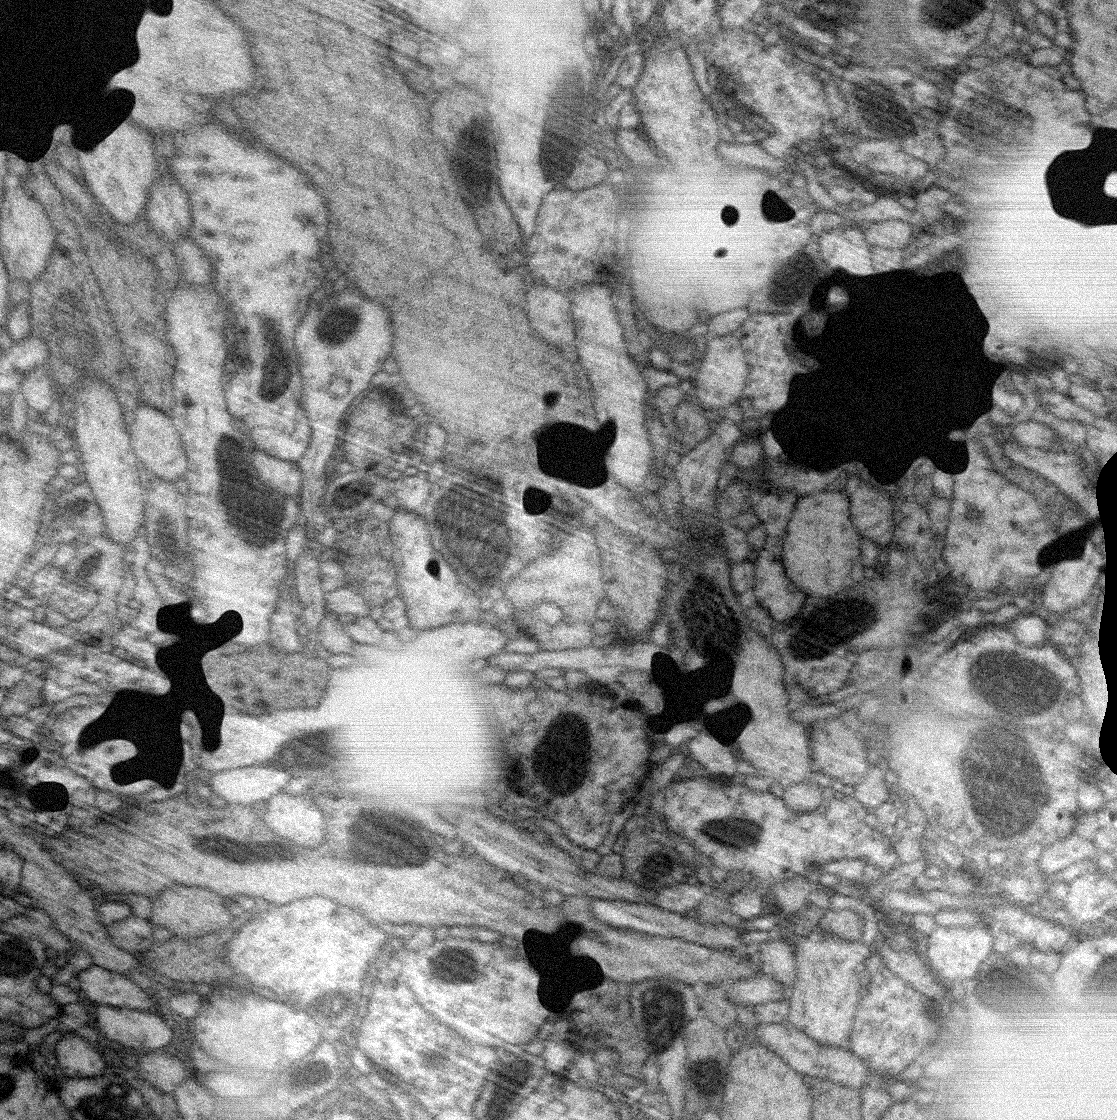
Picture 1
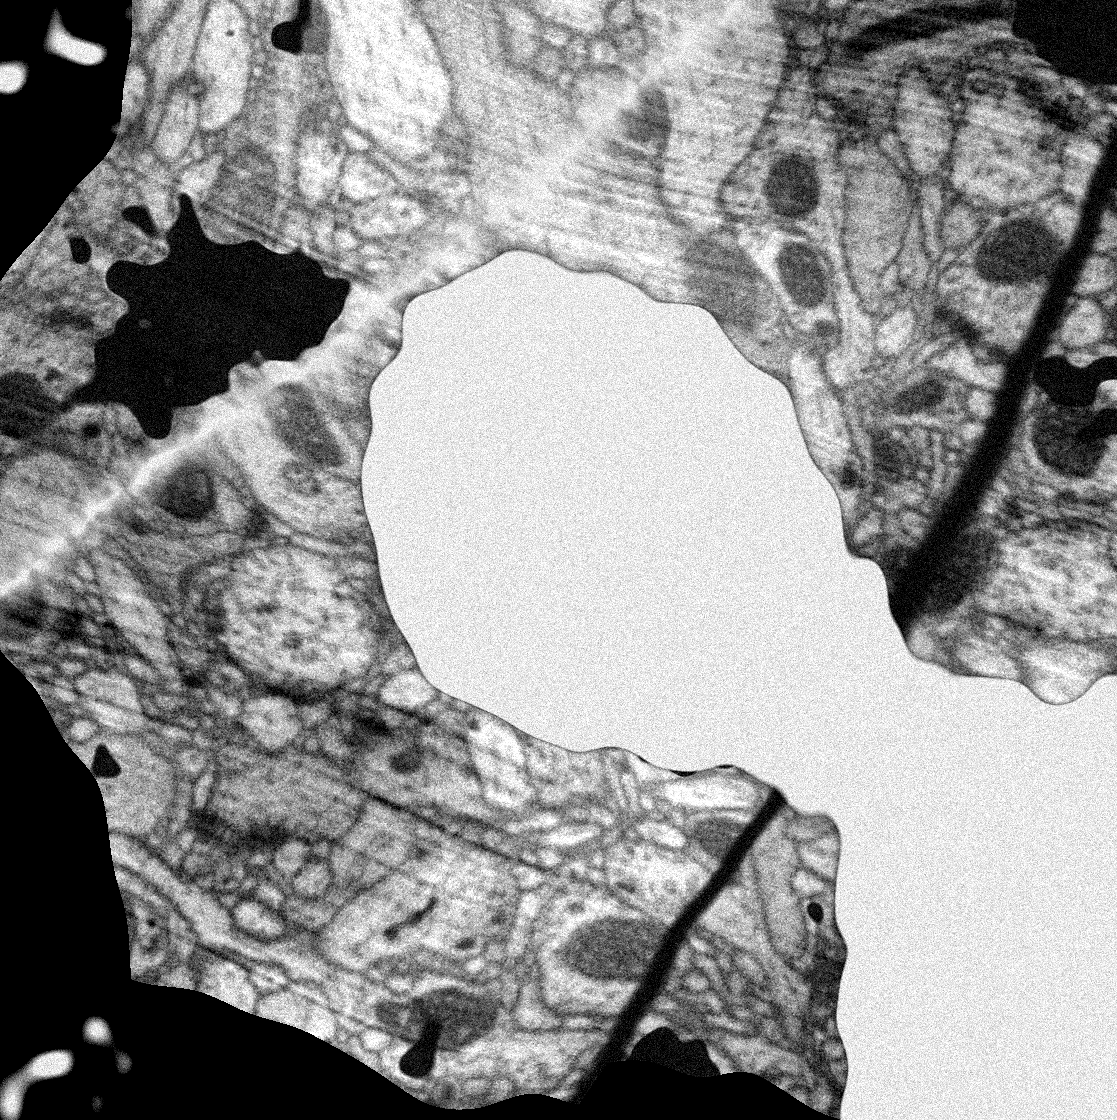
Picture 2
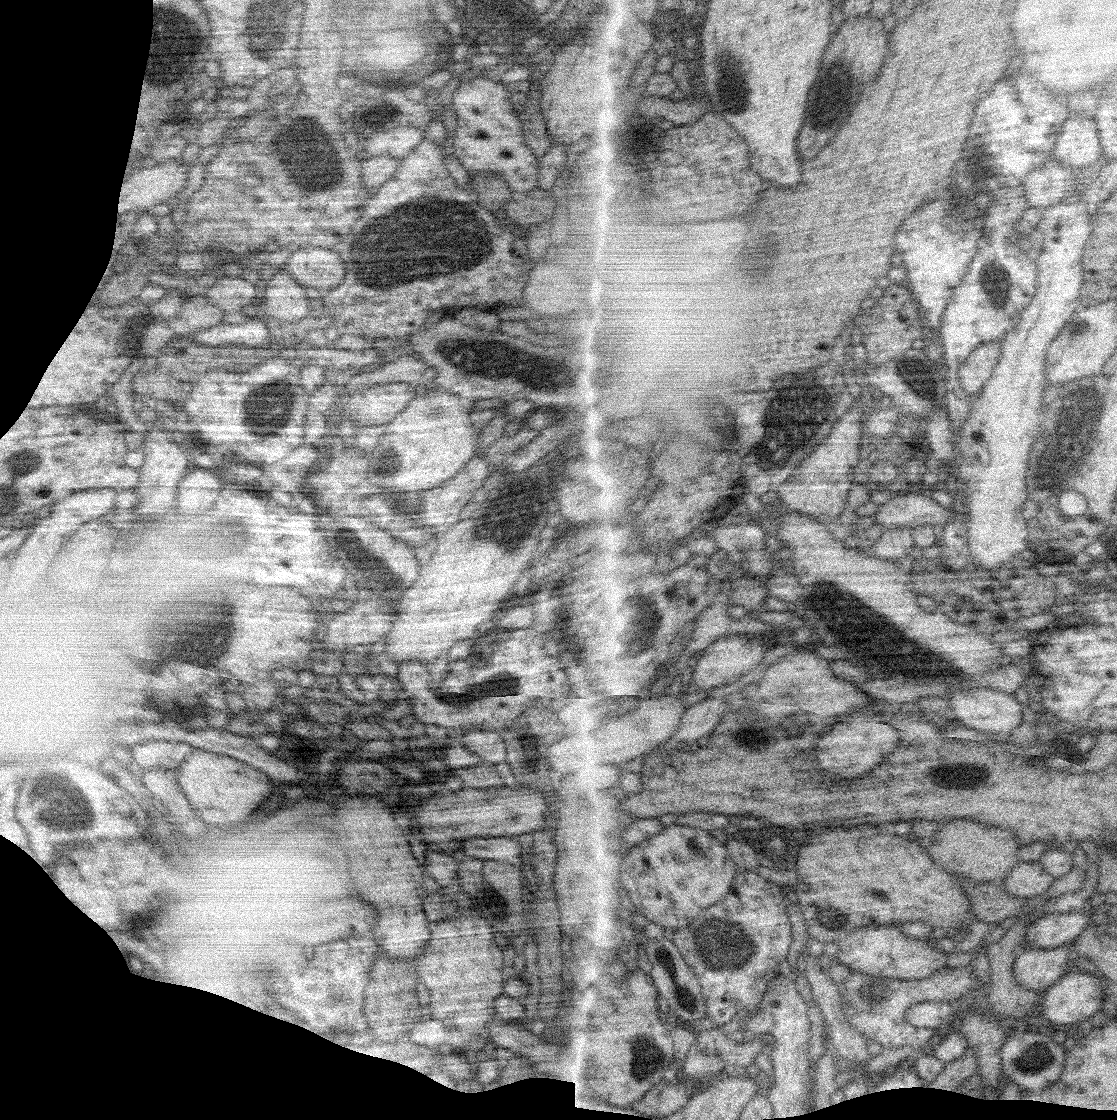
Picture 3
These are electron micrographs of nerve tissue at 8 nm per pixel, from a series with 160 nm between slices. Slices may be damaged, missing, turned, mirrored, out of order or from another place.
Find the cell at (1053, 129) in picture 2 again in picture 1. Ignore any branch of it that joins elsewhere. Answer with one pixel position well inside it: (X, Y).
(786, 231)

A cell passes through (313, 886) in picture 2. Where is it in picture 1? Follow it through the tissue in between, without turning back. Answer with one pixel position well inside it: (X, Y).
(134, 935)

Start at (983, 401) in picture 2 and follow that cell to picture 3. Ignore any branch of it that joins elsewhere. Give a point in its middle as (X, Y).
(404, 370)

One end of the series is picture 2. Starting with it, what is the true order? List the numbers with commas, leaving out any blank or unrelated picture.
2, 3, 1

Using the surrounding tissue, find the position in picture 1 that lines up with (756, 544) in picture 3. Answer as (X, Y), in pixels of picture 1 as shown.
(478, 677)

